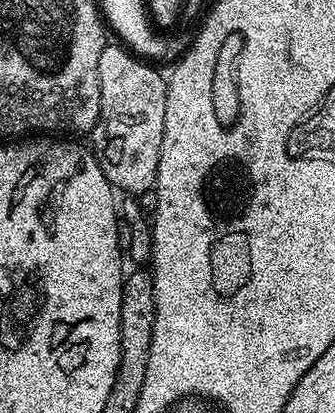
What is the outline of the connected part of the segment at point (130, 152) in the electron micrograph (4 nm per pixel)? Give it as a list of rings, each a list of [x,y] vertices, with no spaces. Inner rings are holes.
[[[108,43],[101,51],[101,63],[97,63],[99,118],[89,134],[89,148],[105,179],[120,194],[150,194],[155,187],[167,98],[164,74],[155,69],[158,68],[154,64],[140,59],[119,43]]]

